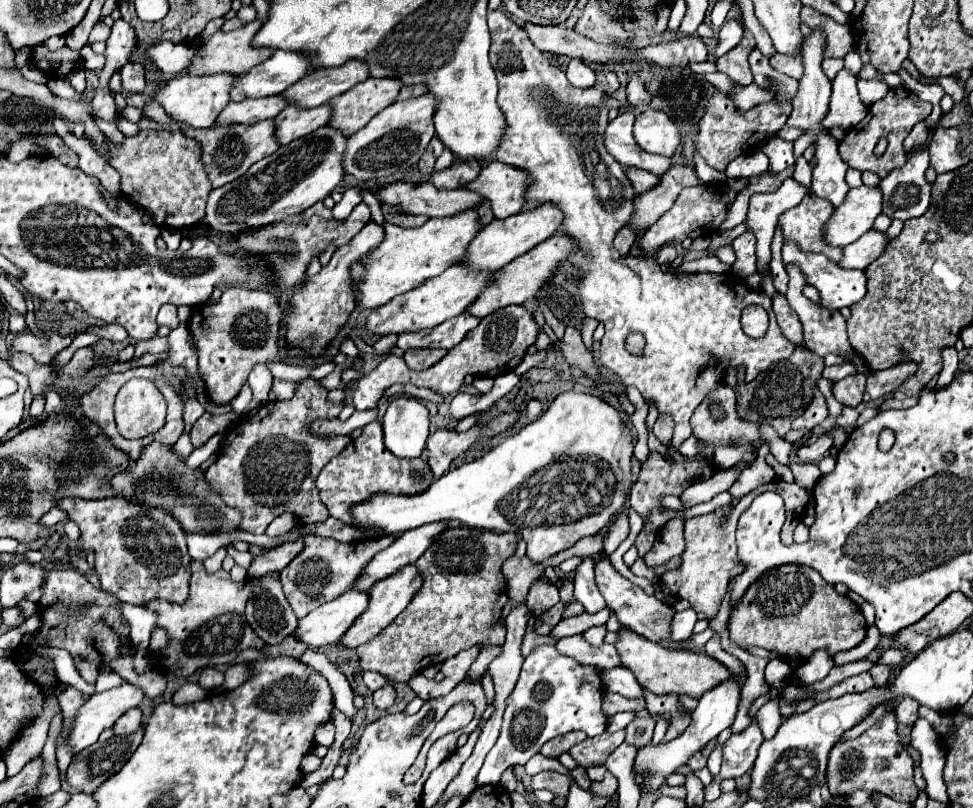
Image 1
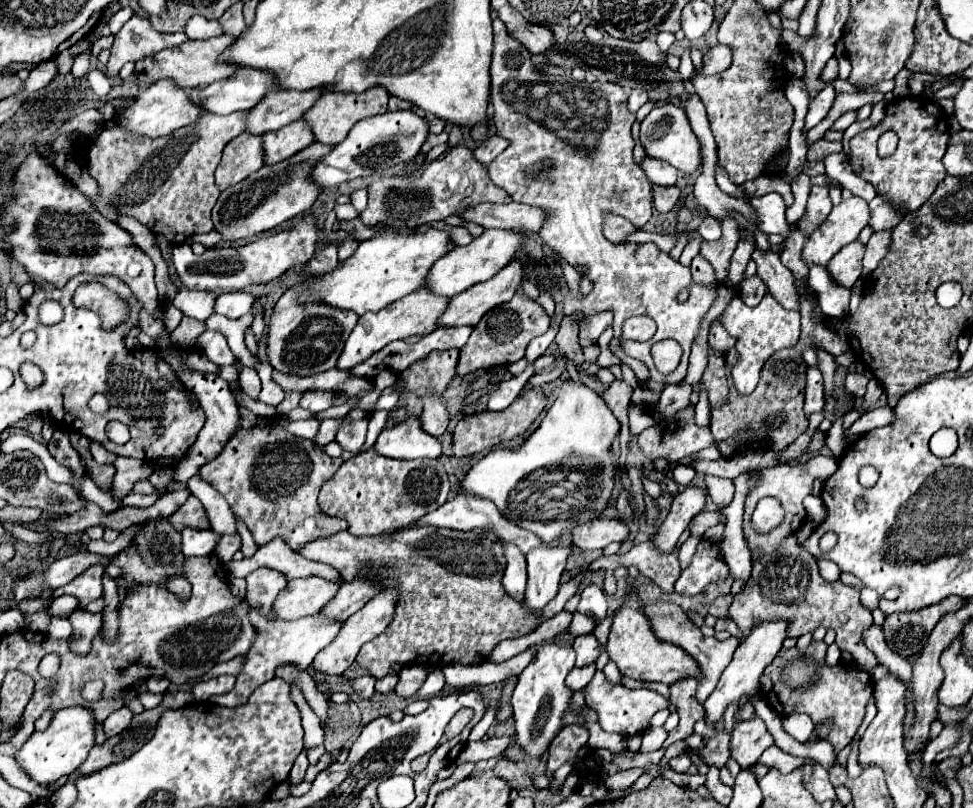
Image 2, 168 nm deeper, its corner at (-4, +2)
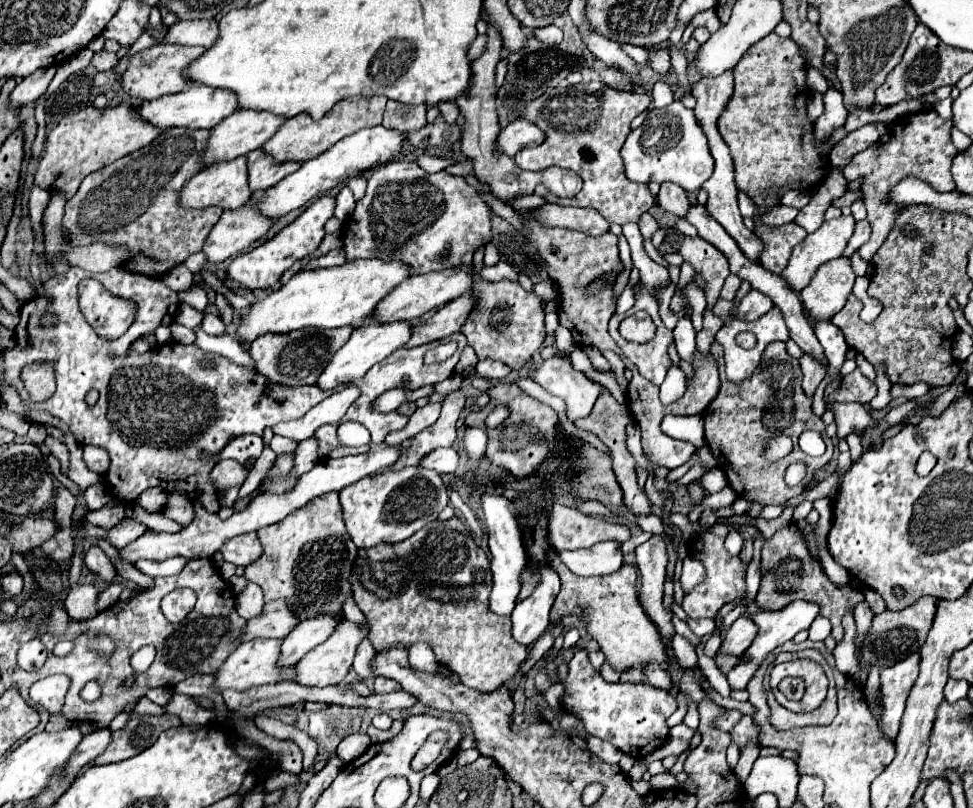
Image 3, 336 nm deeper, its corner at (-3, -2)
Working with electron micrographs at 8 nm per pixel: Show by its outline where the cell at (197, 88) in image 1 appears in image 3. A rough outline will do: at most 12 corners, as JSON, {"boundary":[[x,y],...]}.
{"boundary":[[122,102],[48,134],[34,182],[72,198],[162,130]]}

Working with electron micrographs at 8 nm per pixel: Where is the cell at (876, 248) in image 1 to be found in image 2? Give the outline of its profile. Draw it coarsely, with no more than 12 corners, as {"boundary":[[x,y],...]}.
{"boundary":[[847,244],[827,264],[833,282],[851,288],[865,246]]}

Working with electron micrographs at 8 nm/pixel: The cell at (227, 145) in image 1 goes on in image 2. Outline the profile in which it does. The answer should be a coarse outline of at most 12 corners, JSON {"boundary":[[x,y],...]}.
{"boundary":[[261,136],[225,146],[215,184],[227,190],[263,166]]}

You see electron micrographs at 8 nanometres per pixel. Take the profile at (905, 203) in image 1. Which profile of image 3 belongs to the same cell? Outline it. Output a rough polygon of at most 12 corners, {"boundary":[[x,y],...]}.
{"boundary":[[856,222],[852,238],[844,250],[844,256],[852,256],[870,238],[870,224]]}

